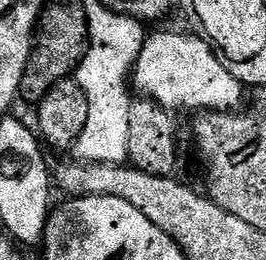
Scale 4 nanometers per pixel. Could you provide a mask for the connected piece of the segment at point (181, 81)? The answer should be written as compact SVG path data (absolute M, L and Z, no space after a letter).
M151 33L142 44L142 51L132 67L132 86L139 95L148 97L171 112L194 110L193 112L232 112L242 102L244 87L220 64L217 53L209 42L193 33L154 34Z

